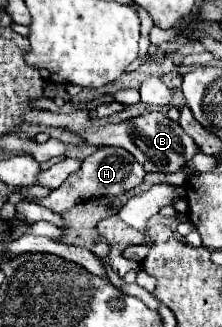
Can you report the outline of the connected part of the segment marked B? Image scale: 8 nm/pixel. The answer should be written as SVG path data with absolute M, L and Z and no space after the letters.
M30 111L26 113L24 121L28 123L44 123L44 125L52 125L52 127L70 127L74 133L78 133L80 137L84 137L88 143L92 145L112 145L112 147L122 147L128 153L132 153L146 171L156 171L156 173L176 173L180 171L196 153L198 153L198 145L194 145L194 141L190 141L190 137L184 133L184 129L172 121L166 113L160 111L152 111L146 115L140 115L136 119L124 121L124 123L108 123L104 127L94 127L92 125L92 117L86 111L74 111L74 113L52 113L52 111Z

